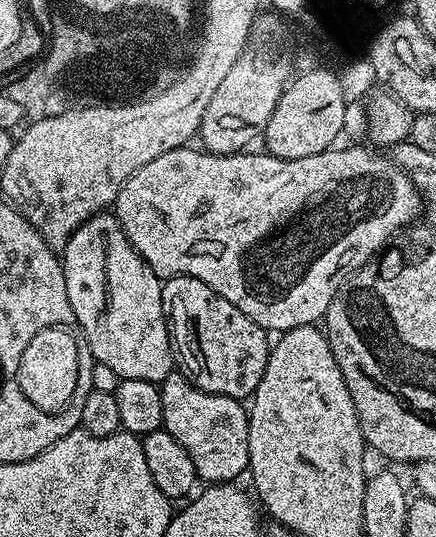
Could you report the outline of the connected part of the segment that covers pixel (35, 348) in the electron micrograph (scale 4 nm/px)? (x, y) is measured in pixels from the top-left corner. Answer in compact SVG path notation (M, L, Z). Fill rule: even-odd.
M65 328L39 331L27 343L19 360L19 386L43 412L59 412L68 404L77 385L78 352L76 336Z

